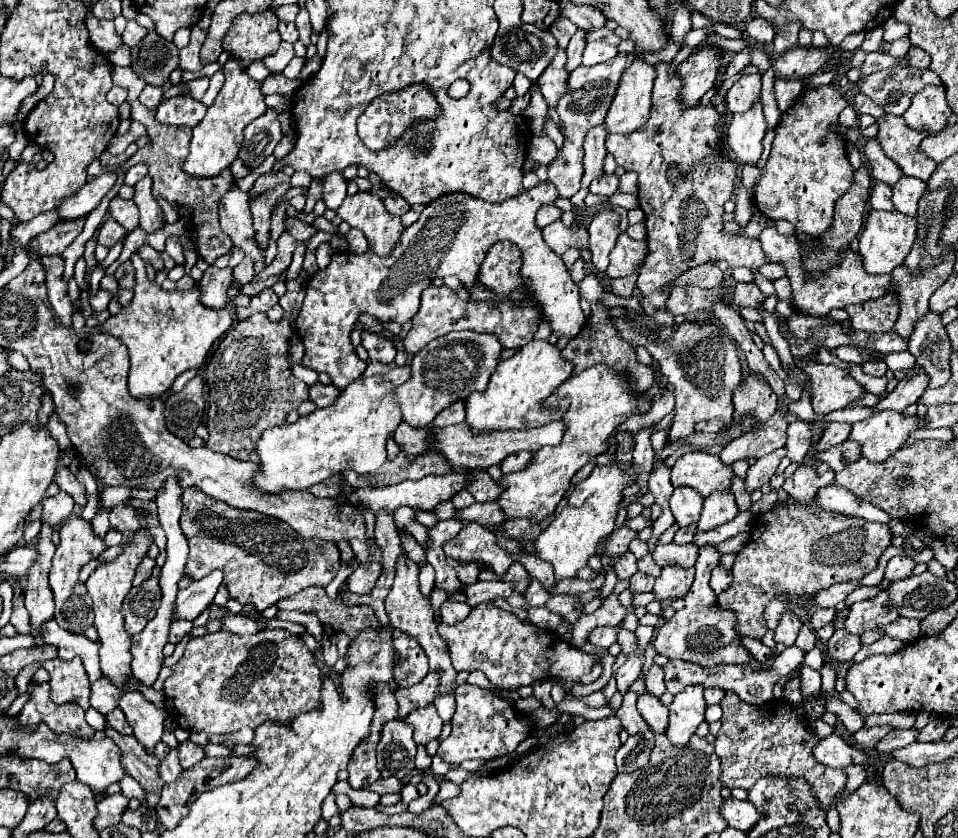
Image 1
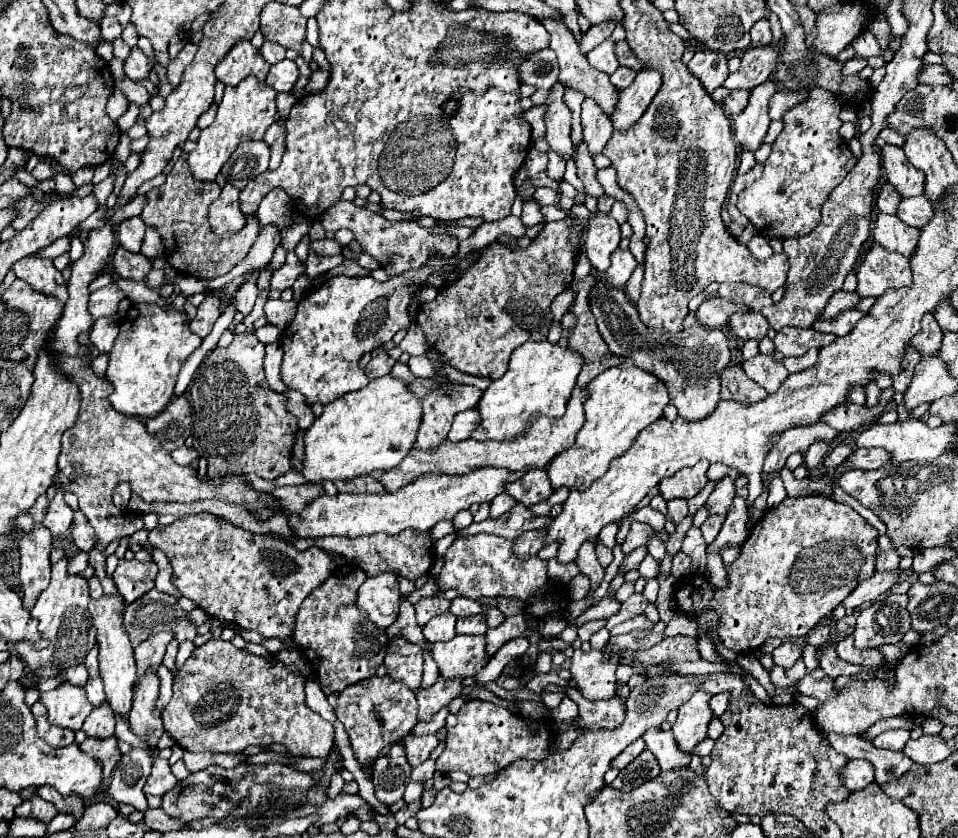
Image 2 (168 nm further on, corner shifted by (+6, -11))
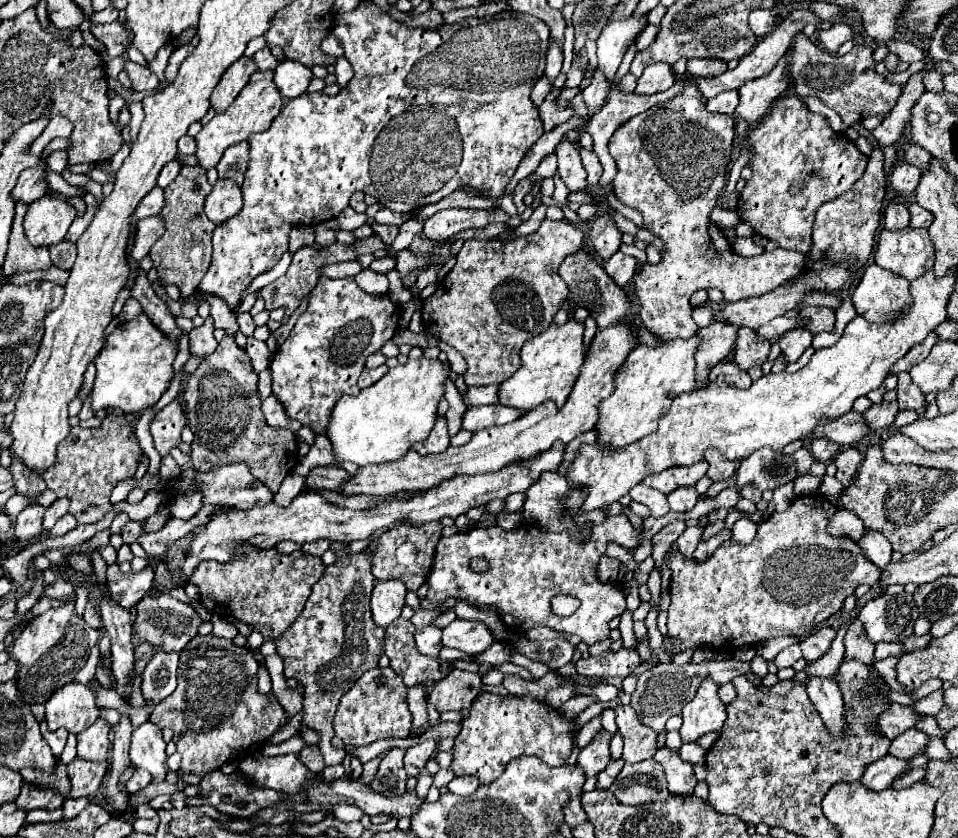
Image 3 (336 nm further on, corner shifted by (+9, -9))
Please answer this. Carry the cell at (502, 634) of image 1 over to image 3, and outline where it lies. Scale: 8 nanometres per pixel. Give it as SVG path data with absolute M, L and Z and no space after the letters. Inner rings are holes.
M616 706L618 730L624 736L624 760L626 762L640 762L652 758L656 752L656 734L640 724L636 712L630 706Z

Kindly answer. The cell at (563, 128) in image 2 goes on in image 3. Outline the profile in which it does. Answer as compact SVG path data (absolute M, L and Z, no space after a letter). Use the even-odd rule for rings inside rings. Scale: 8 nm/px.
M564 138L564 140L560 140L560 144L556 146L554 152L558 156L558 174L564 180L564 184L568 186L568 190L576 192L576 190L586 188L586 170L580 162L580 154L574 148L574 144Z

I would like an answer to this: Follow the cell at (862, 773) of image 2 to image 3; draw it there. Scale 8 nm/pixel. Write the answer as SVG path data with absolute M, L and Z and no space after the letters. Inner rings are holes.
M886 754L884 758L880 758L864 768L860 782L870 790L886 790L894 782L894 778L898 774L902 774L904 770L906 770L906 760Z

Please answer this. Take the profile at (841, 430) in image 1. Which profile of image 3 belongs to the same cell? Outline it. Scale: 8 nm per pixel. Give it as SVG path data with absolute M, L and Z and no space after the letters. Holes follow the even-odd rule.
M846 448L846 450L842 450L842 452L838 452L834 456L834 464L838 468L836 478L844 484L844 488L852 482L854 474L856 474L856 470L860 466L860 462L862 462L862 454L856 448Z

